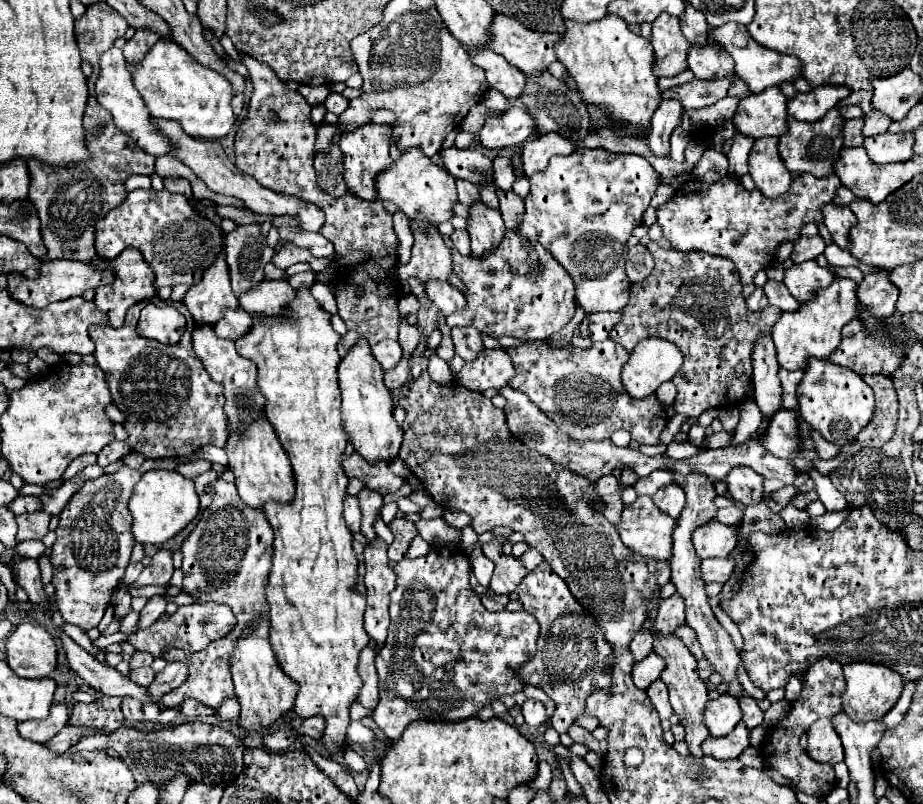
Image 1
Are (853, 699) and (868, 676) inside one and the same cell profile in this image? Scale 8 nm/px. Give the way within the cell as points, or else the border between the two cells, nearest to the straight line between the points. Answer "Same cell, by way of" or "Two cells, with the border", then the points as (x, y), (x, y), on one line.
Same cell, by way of (865, 689)

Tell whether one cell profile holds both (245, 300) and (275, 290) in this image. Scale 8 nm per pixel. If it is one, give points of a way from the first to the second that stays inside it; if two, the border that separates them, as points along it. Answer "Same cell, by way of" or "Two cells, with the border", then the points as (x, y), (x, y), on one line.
Same cell, by way of (260, 300)

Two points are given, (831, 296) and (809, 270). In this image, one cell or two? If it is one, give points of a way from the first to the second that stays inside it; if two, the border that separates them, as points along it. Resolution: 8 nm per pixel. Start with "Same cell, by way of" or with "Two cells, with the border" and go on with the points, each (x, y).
Two cells, with the border (801, 304), (813, 301), (816, 298), (816, 293), (820, 289), (825, 289), (826, 287), (829, 287), (836, 278)

